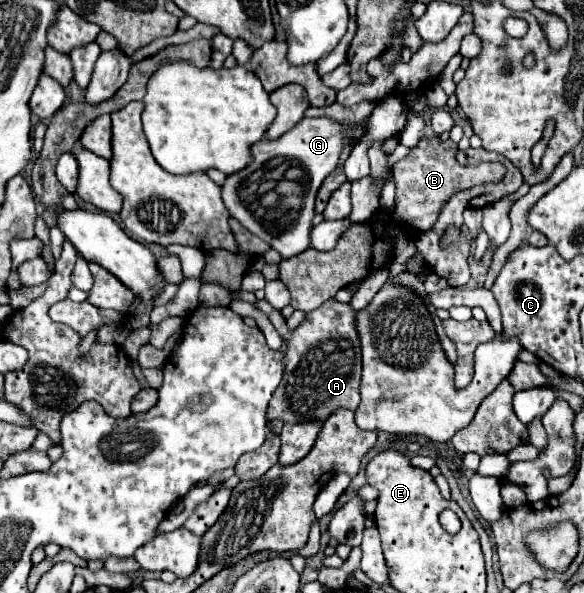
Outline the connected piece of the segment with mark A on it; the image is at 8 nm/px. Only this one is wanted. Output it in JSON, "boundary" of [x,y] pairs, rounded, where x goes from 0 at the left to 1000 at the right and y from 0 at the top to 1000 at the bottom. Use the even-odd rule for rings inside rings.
{"boundary":[[[454,504],[440,506],[438,516],[459,533],[479,567],[493,573],[486,634],[462,675],[455,708],[479,705],[483,712],[507,715],[524,708],[558,708],[579,688],[610,691],[616,681],[613,654],[620,604],[616,570],[610,556],[610,530],[603,516],[562,506],[545,523],[527,526],[503,560],[490,553],[490,540],[481,526]]]}

